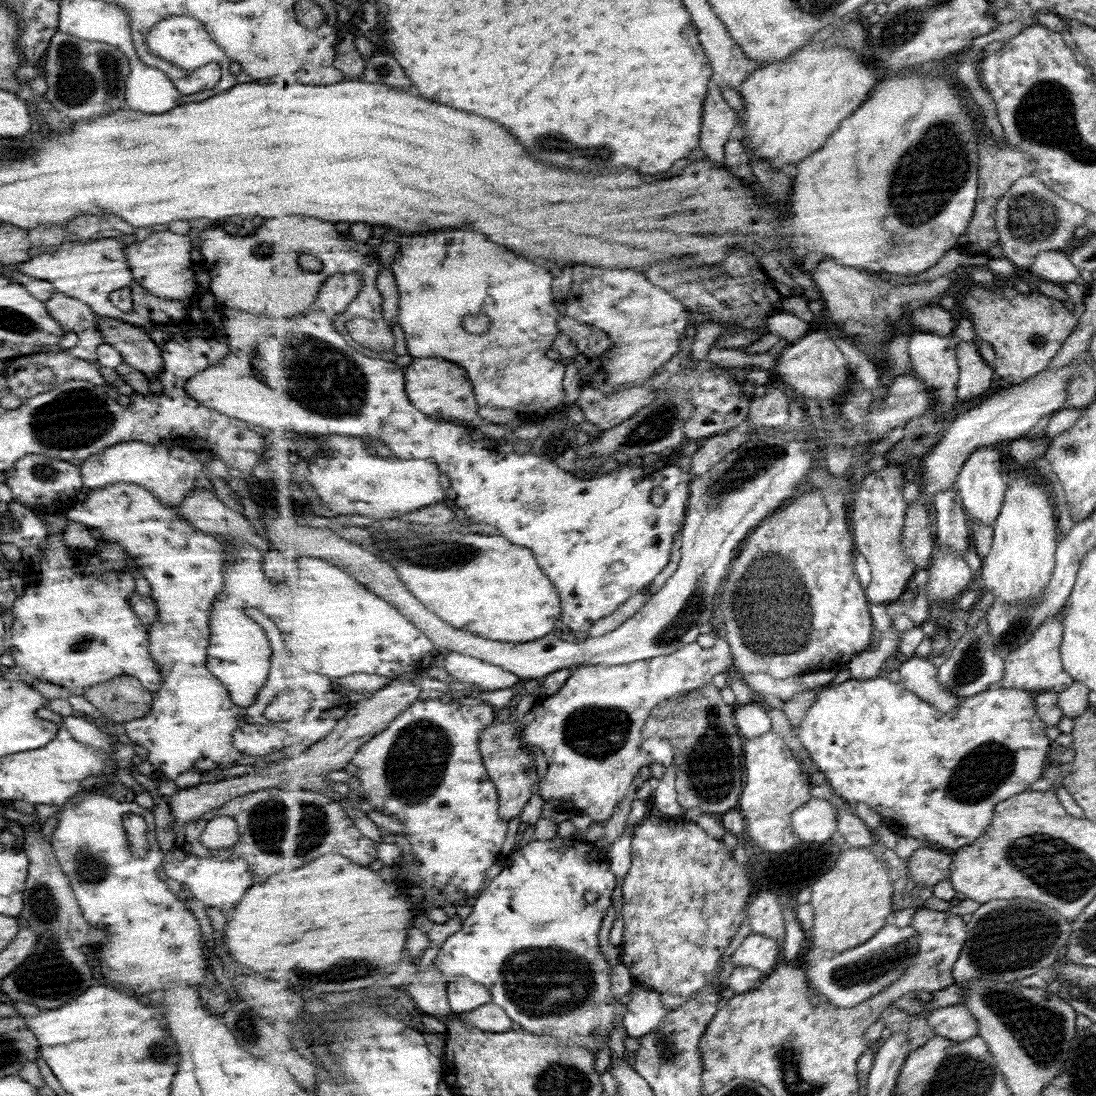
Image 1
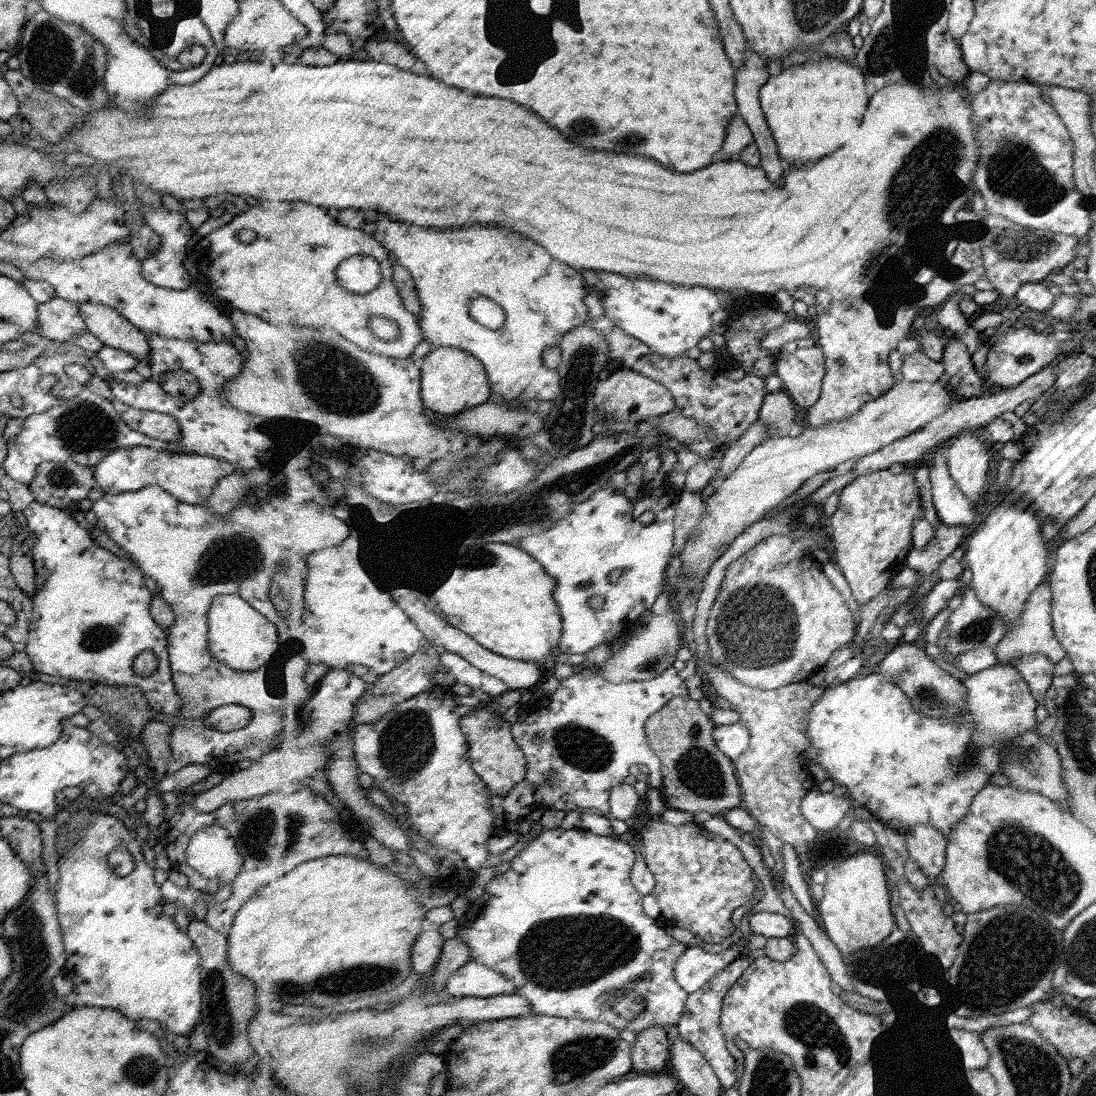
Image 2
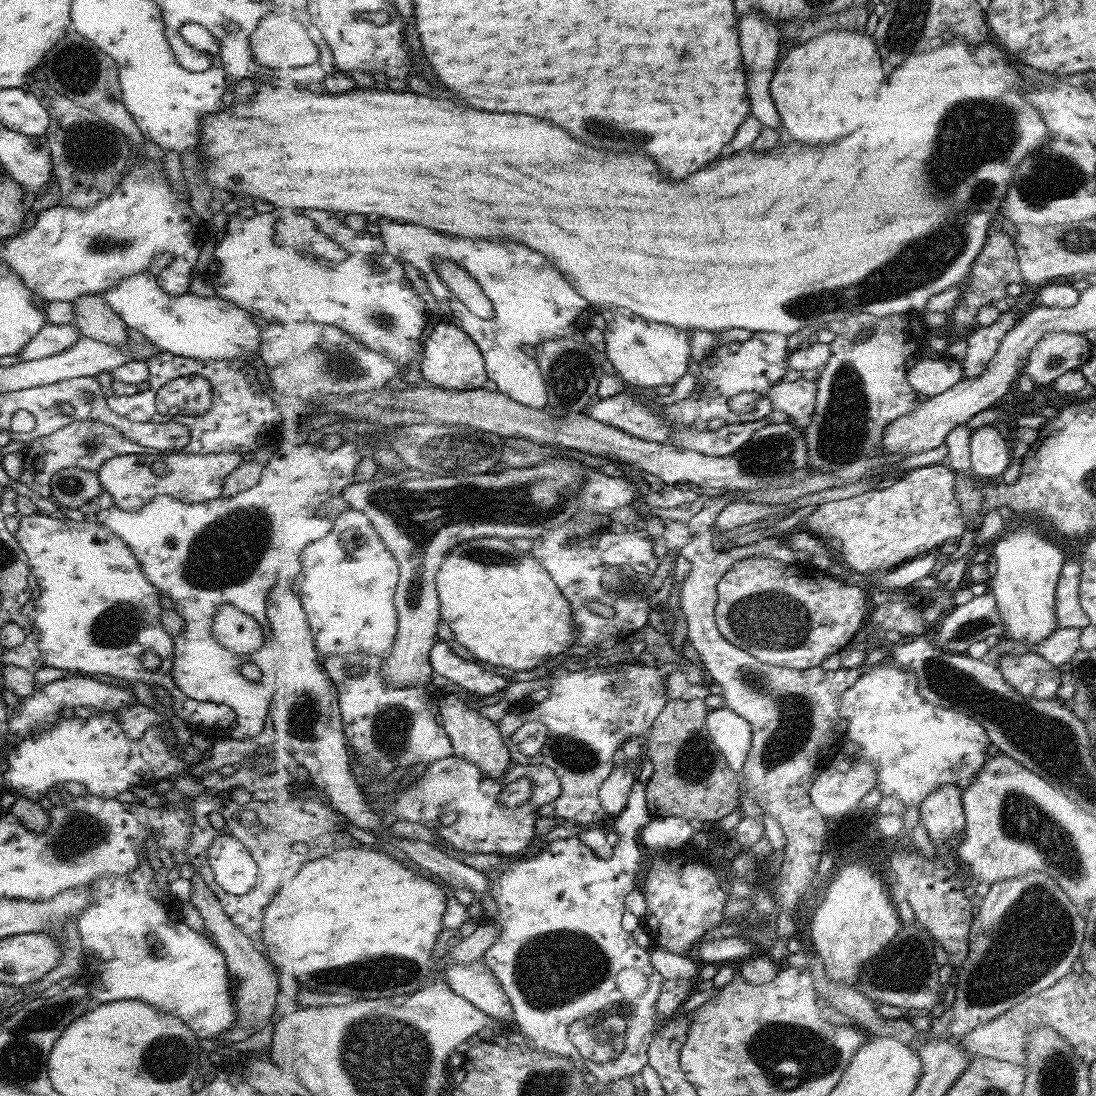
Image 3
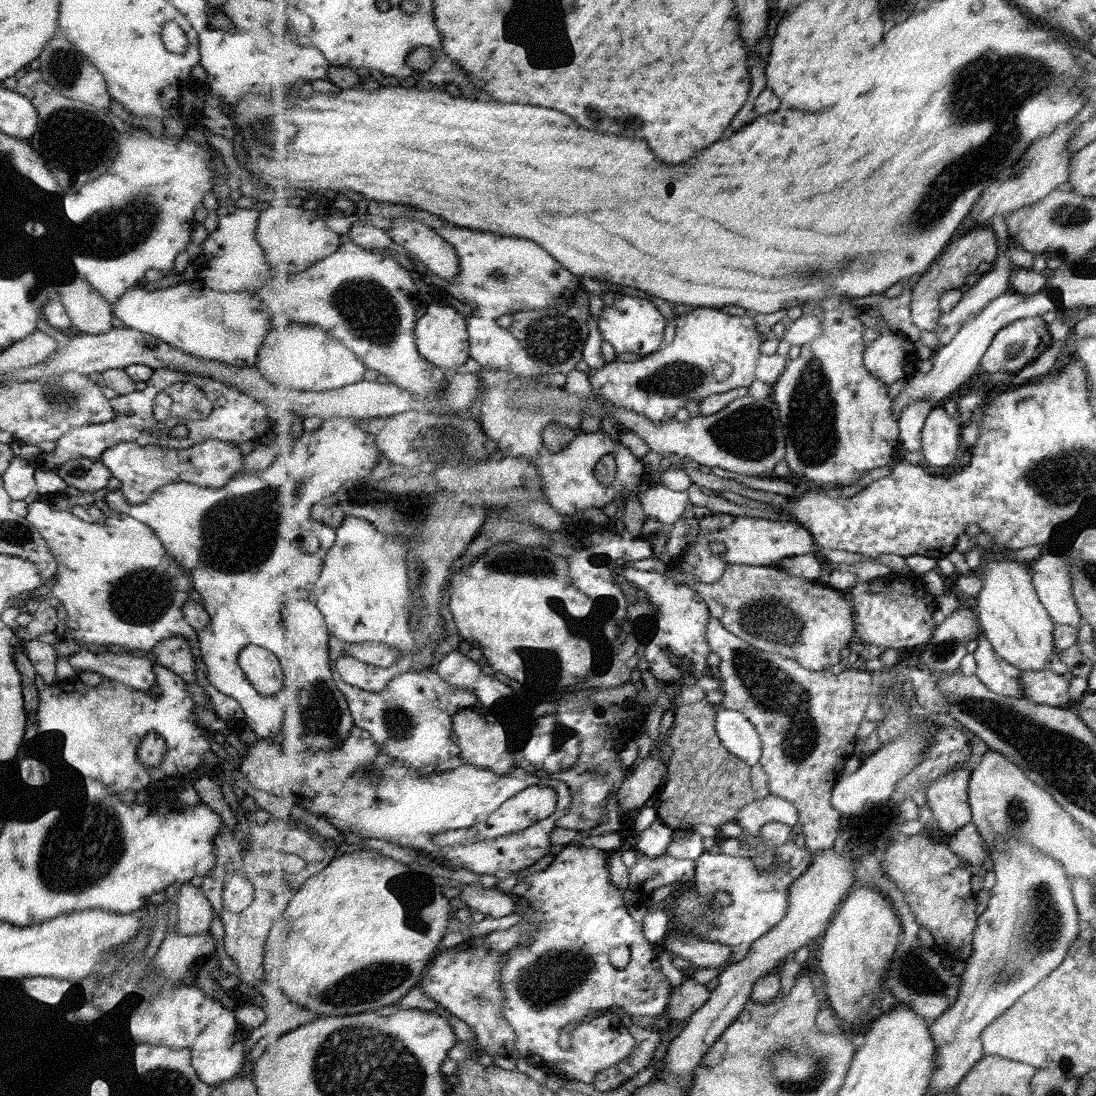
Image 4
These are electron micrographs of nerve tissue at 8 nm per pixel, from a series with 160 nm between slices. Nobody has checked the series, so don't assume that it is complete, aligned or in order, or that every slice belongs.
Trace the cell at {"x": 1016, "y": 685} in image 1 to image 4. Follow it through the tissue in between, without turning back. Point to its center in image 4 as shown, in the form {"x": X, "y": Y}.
{"x": 1050, "y": 572}

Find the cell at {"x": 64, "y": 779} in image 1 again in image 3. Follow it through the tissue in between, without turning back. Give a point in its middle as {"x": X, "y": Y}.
{"x": 94, "y": 751}

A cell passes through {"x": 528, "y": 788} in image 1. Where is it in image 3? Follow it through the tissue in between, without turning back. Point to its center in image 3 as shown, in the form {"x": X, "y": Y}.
{"x": 477, "y": 739}

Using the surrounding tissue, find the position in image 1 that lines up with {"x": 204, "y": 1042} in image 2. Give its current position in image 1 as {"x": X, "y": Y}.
{"x": 221, "y": 1020}

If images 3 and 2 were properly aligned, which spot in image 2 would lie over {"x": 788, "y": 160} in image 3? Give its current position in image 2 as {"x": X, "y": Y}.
{"x": 781, "y": 161}

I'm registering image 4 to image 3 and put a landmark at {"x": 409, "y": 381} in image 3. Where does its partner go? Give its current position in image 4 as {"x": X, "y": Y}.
{"x": 395, "y": 371}

